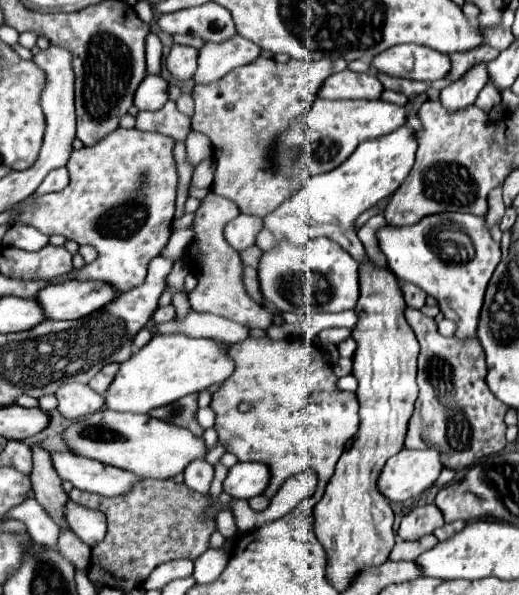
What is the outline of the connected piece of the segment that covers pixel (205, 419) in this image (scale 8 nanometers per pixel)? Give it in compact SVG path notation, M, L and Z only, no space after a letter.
M211 407L199 409L197 419L199 419L199 425L201 425L203 429L209 429L209 427L213 427L213 423L215 423L215 411L213 411Z

